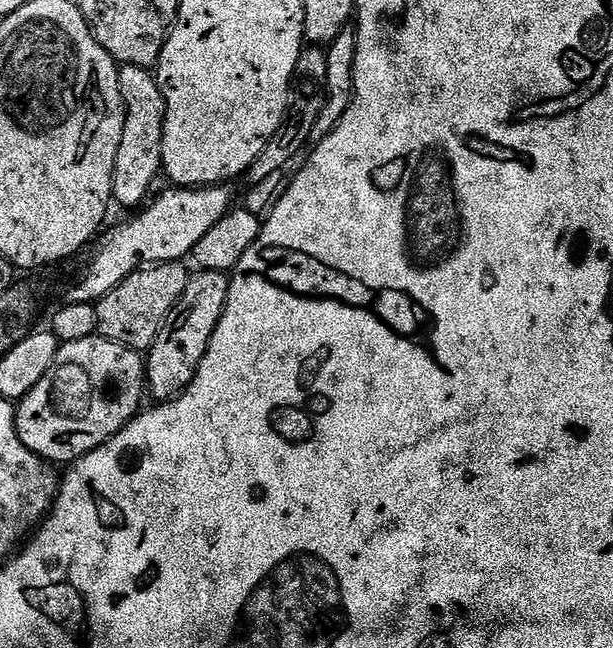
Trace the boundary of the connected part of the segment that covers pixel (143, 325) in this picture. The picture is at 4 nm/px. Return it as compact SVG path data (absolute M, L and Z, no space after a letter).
M177 262L141 266L125 280L118 282L118 286L110 290L110 294L95 301L98 314L97 333L127 348L151 348L170 310L174 310L178 298L182 298L182 290L186 290L186 282L190 275L190 269L186 265L187 263Z

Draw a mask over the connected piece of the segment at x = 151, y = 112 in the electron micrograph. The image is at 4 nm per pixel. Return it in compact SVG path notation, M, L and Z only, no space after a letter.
M123 65L120 68L118 86L122 90L124 103L124 129L122 142L118 142L118 158L114 158L112 198L117 205L120 203L124 208L136 210L149 199L148 191L151 190L156 175L159 177L162 172L162 134L166 102L162 98L162 90L155 75L142 66Z

